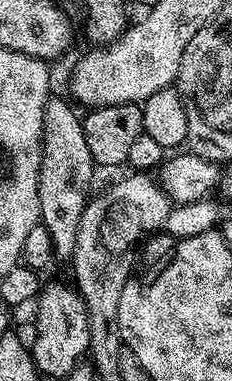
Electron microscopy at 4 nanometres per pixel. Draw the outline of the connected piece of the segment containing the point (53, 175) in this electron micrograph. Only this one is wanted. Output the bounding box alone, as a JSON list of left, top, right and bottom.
[38,94,96,257]

